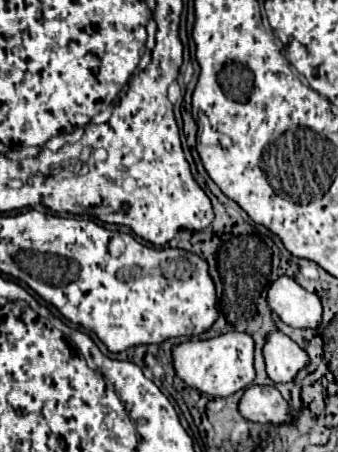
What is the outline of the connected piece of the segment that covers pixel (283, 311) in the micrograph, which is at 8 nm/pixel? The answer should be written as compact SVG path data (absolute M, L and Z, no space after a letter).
M282 276L268 290L268 304L274 314L292 328L316 330L322 326L322 302L292 278Z

